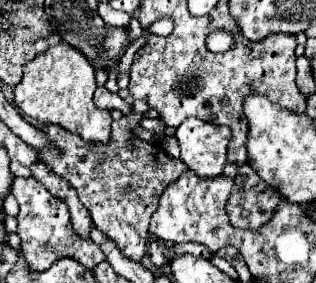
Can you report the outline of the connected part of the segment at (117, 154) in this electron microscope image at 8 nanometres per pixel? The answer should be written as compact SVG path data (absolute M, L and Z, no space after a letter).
M138 113L124 115L122 119L112 123L112 139L108 145L80 141L80 147L78 147L78 135L62 127L48 125L44 127L44 133L52 137L52 141L56 141L56 147L38 151L40 159L78 191L78 197L90 211L94 225L104 235L112 237L112 241L116 241L120 251L132 261L142 261L146 255L148 225L152 213L158 209L160 195L170 183L174 183L188 169L180 159L172 159L160 145L152 145L134 135L134 127L140 123L140 119L142 115Z

